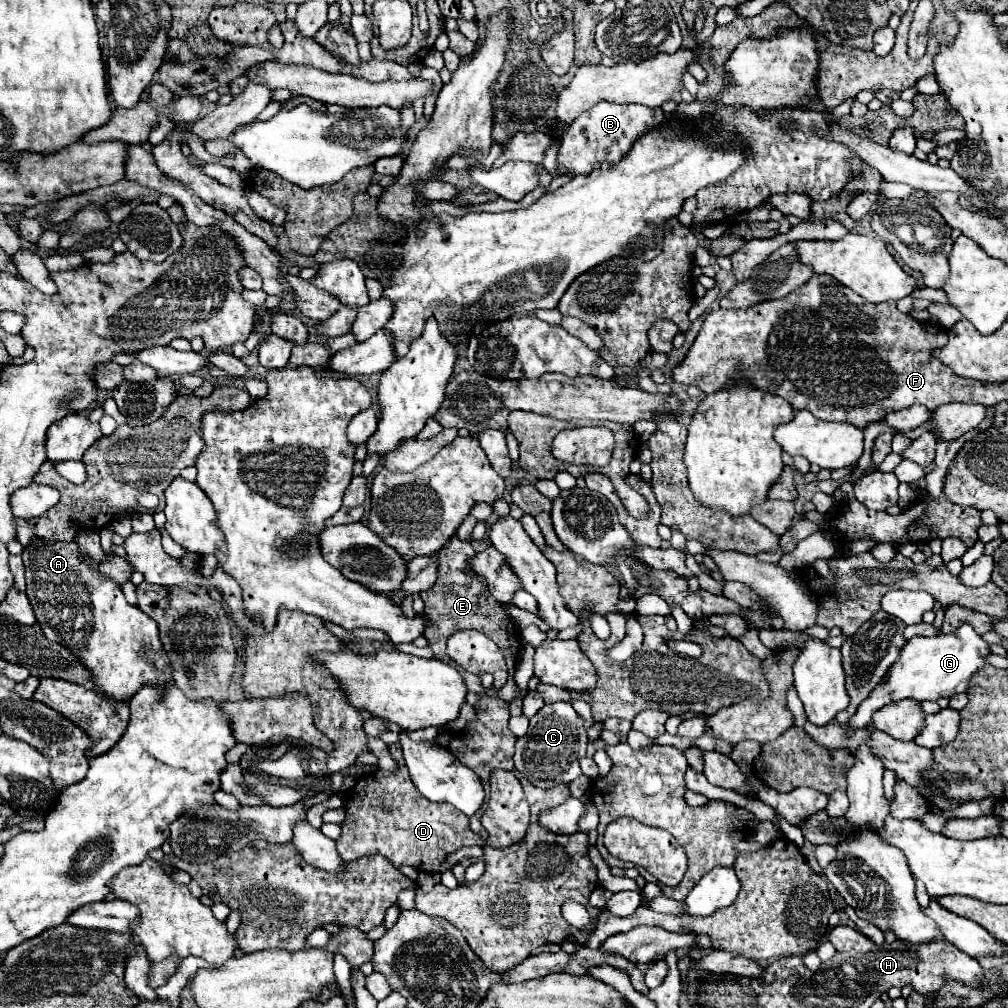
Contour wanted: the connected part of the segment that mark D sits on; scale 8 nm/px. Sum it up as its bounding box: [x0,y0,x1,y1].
[337,745,487,873]

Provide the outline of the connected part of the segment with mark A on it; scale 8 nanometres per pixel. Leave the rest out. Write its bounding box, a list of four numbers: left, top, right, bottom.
[21,537,173,701]

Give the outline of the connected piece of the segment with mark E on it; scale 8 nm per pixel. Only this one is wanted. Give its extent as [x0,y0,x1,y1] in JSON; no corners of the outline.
[421,537,521,701]

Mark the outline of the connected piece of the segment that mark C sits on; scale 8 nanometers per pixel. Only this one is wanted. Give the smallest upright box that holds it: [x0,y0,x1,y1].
[513,701,589,789]

